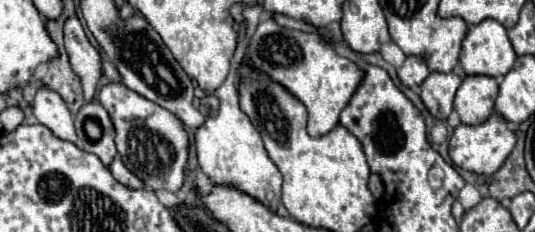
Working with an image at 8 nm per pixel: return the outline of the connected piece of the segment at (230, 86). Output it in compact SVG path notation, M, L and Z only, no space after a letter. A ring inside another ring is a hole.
M244 39L237 45L231 61L231 67L225 83L215 91L215 95L221 99L221 107L215 117L207 117L207 121L197 129L195 133L195 147L199 157L201 171L215 183L215 185L231 185L239 189L241 193L257 199L265 207L269 207L273 213L277 211L277 205L281 201L281 173L277 165L269 159L265 153L263 141L259 131L251 125L249 117L241 113L239 101L237 101L237 68L241 64L248 39Z

